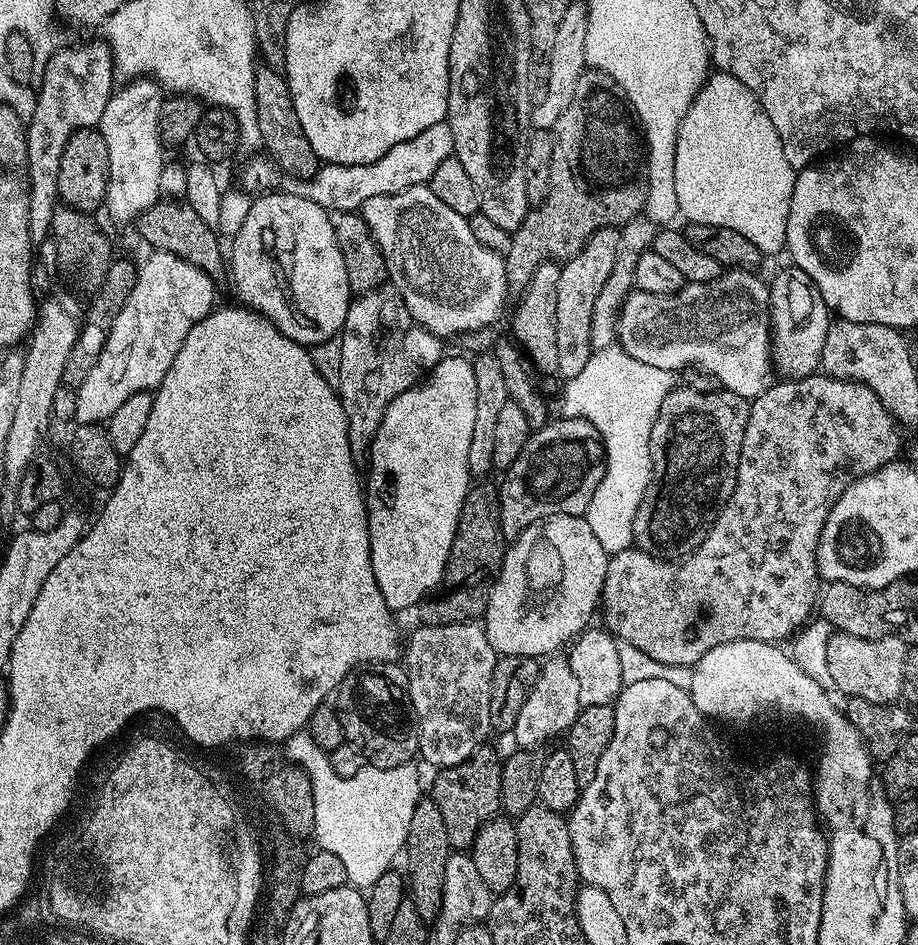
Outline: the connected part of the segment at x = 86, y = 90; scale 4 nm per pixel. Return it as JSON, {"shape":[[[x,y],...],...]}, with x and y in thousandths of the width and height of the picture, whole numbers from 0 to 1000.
{"shape":[[[105,40],[97,47],[83,47],[80,51],[65,51],[52,63],[52,69],[47,69],[41,80],[44,93],[38,94],[39,111],[37,121],[28,129],[26,149],[31,164],[31,208],[33,210],[33,252],[36,259],[53,253],[57,239],[57,228],[63,218],[63,180],[68,172],[68,159],[86,135],[98,135],[108,132],[111,116],[115,116],[115,108],[120,108],[124,96],[124,73],[122,70],[122,54],[112,41]]]}

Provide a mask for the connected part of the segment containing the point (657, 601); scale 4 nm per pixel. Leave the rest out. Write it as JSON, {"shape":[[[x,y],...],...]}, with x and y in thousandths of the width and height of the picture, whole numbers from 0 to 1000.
{"shape":[[[897,396],[854,400],[849,404],[851,406],[842,405],[829,419],[822,420],[818,424],[813,455],[808,463],[808,480],[804,489],[800,523],[782,544],[778,557],[769,565],[767,572],[751,588],[740,593],[724,593],[718,588],[709,588],[708,585],[692,578],[663,587],[660,599],[660,616],[656,620],[654,630],[656,652],[658,648],[659,656],[657,659],[660,661],[661,668],[666,669],[672,677],[681,677],[686,679],[686,684],[695,684],[695,688],[699,688],[699,692],[708,692],[708,696],[712,696],[712,701],[747,707],[758,704],[773,688],[778,688],[778,684],[786,684],[791,679],[804,679],[805,677],[854,679],[850,677],[856,676],[855,678],[857,678],[864,671],[870,670],[871,666],[881,659],[882,653],[886,651],[883,648],[887,648],[891,639],[891,628],[895,621],[893,604],[889,598],[891,569],[895,565],[895,557],[900,552],[908,531],[913,531],[913,527],[927,514],[930,508],[972,490],[981,481],[981,450],[967,437],[965,430],[961,430],[956,417],[952,417],[952,413],[948,413],[948,408],[936,406],[929,402],[914,402]]]}

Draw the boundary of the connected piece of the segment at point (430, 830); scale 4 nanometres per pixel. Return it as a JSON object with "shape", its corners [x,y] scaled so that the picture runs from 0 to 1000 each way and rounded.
{"shape":[[[459,844],[451,853],[451,866],[447,866],[447,878],[440,888],[444,923],[442,922],[442,944],[451,954],[455,967],[463,976],[475,972],[481,954],[481,942],[486,929],[486,912],[490,905],[486,887],[486,869],[469,844]]]}

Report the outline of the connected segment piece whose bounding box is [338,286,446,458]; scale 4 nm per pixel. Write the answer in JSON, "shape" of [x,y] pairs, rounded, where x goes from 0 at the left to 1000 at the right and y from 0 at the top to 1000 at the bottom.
{"shape":[[[415,303],[402,309],[389,312],[379,323],[375,348],[369,353],[373,366],[371,406],[368,418],[379,452],[379,467],[385,484],[400,484],[405,477],[405,469],[412,459],[412,451],[416,447],[416,438],[420,438],[420,430],[434,421],[442,413],[452,411],[460,399],[469,394],[471,389],[485,376],[480,357],[464,349],[447,332],[438,311],[426,303]]]}

